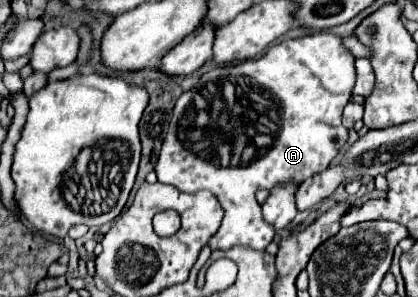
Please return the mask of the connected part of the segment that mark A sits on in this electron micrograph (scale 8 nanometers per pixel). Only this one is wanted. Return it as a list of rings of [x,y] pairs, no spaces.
[[[320,31],[320,33],[314,33],[314,35],[304,35],[304,37],[298,37],[298,39],[284,39],[280,41],[278,45],[270,47],[268,53],[264,53],[262,57],[258,59],[248,59],[248,61],[240,61],[236,65],[220,65],[220,67],[214,67],[210,69],[208,73],[204,73],[198,81],[196,87],[192,87],[190,91],[182,93],[180,99],[176,101],[176,107],[174,107],[174,117],[170,121],[170,127],[168,127],[168,135],[164,135],[164,143],[162,143],[162,151],[160,151],[160,157],[158,157],[158,163],[154,167],[156,175],[158,175],[158,181],[160,183],[168,183],[168,185],[174,185],[176,189],[180,191],[186,191],[186,193],[194,193],[194,191],[210,191],[212,195],[218,197],[222,209],[226,211],[224,213],[224,219],[222,219],[222,227],[220,231],[212,237],[210,241],[210,247],[212,249],[230,249],[232,245],[244,245],[244,247],[252,247],[252,249],[266,249],[266,245],[274,239],[274,227],[270,223],[264,221],[262,217],[262,209],[260,209],[260,203],[256,201],[256,191],[258,189],[272,189],[278,181],[296,181],[296,183],[302,183],[304,179],[316,175],[316,171],[324,171],[330,161],[338,155],[340,147],[346,143],[348,139],[348,129],[342,125],[342,109],[346,107],[346,103],[350,101],[350,95],[352,95],[352,87],[354,87],[354,81],[356,81],[356,69],[354,69],[354,55],[344,47],[342,43],[342,37],[330,33],[330,31]]]

